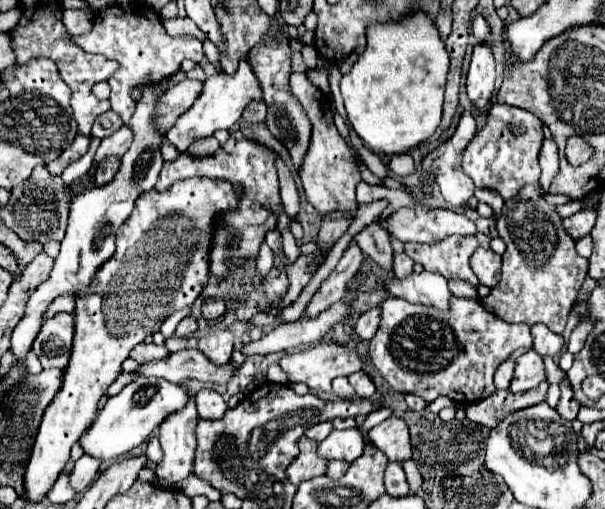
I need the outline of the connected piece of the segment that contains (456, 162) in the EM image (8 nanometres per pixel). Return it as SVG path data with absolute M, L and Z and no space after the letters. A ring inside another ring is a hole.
M464 112L454 136L422 160L424 172L430 174L430 178L440 186L444 200L456 208L466 206L476 188L474 182L470 182L470 176L466 176L460 166L462 152L474 138L474 132L476 120L470 112Z

